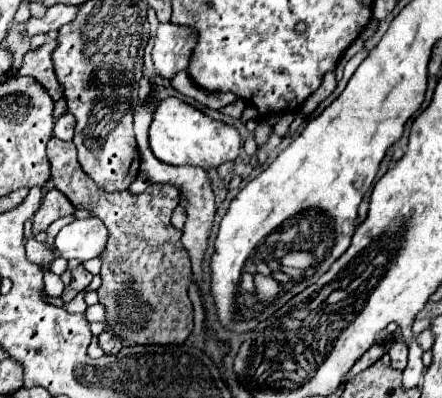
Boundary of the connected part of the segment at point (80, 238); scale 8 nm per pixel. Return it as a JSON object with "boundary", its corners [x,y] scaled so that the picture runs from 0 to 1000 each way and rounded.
{"boundary":[[[222,545],[172,550],[127,590],[127,626],[145,651],[199,656],[222,646],[244,606],[244,580]]]}

